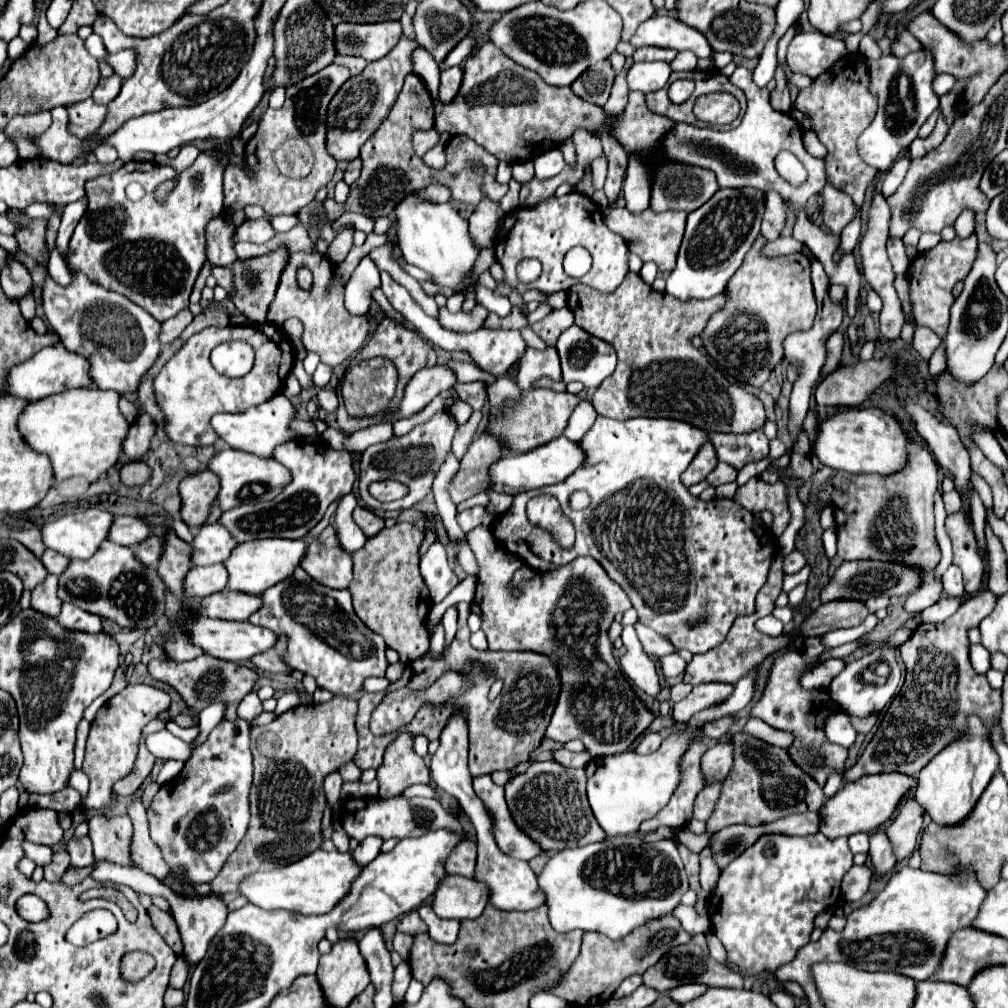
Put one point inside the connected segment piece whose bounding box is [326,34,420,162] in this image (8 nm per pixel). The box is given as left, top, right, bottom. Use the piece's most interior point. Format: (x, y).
(359, 107)

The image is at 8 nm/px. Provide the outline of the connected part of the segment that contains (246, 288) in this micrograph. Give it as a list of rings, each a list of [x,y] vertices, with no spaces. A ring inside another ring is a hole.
[[[282,244],[274,252],[268,252],[264,256],[256,256],[256,258],[248,258],[248,260],[236,260],[232,264],[234,294],[230,296],[230,300],[244,316],[248,316],[250,322],[256,324],[258,316],[262,316],[262,300],[274,300],[274,294],[276,294],[276,288],[280,282],[280,274],[286,268],[288,258],[290,258],[288,248]]]

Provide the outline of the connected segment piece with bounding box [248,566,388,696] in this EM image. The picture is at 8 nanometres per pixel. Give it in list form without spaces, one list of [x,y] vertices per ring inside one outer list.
[[[300,566],[294,570],[292,576],[284,578],[280,584],[274,584],[272,588],[262,592],[262,608],[248,618],[250,624],[258,624],[262,628],[268,628],[276,632],[276,636],[286,636],[286,652],[282,660],[298,672],[304,672],[312,676],[318,684],[318,688],[330,690],[332,694],[340,696],[356,696],[362,690],[362,682],[368,676],[384,676],[386,672],[386,644],[384,640],[372,632],[362,620],[356,616],[352,608],[352,598],[348,590],[334,590],[322,584],[316,584],[314,578],[310,578]]]

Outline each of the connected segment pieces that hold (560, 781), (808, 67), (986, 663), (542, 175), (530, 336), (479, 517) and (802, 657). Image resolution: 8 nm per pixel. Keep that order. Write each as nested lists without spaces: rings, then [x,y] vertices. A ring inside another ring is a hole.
[[[534,762],[528,772],[512,778],[506,784],[506,802],[516,826],[530,836],[542,850],[580,848],[592,842],[602,842],[606,832],[596,824],[586,798],[584,770],[572,770],[548,762]]]
[[[798,32],[788,46],[786,66],[790,72],[816,78],[844,54],[846,46],[838,36],[826,36],[822,32]]]
[[[970,644],[970,662],[978,674],[986,674],[990,670],[990,654],[980,644]]]
[[[550,148],[548,152],[542,152],[540,156],[534,158],[534,166],[536,166],[536,178],[540,180],[548,180],[556,174],[562,172],[562,152],[558,148]]]
[[[524,328],[522,330],[522,336],[524,336],[524,340],[528,342],[530,348],[536,348],[536,350],[546,350],[548,348],[548,344],[542,338],[538,338],[530,328]]]
[[[479,505],[472,506],[472,508],[468,508],[468,510],[456,514],[456,520],[465,534],[478,525],[490,527],[492,518],[494,518],[494,516],[490,516],[490,514]]]
[[[804,638],[804,650],[802,652],[786,652],[782,656],[778,656],[770,668],[768,674],[768,682],[766,688],[762,692],[762,698],[754,704],[752,708],[752,716],[762,718],[766,724],[778,728],[778,730],[786,730],[792,732],[796,736],[796,742],[792,744],[792,748],[788,750],[792,760],[796,760],[796,764],[800,764],[812,778],[816,778],[818,784],[826,784],[826,778],[830,774],[832,768],[842,770],[844,768],[844,760],[848,750],[828,742],[828,738],[824,736],[824,722],[838,712],[836,702],[832,702],[832,698],[828,696],[826,690],[804,690],[798,680],[804,674],[804,668],[810,666],[826,648],[822,646],[820,638]]]

